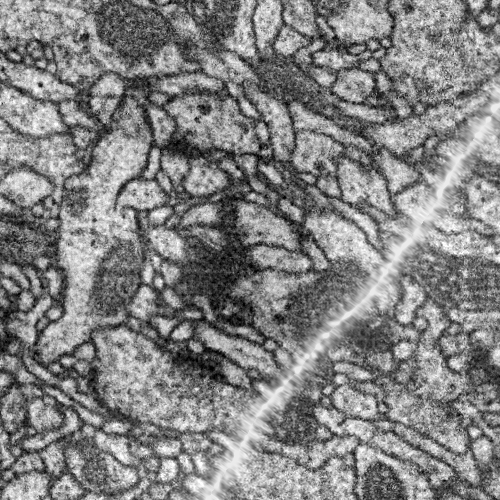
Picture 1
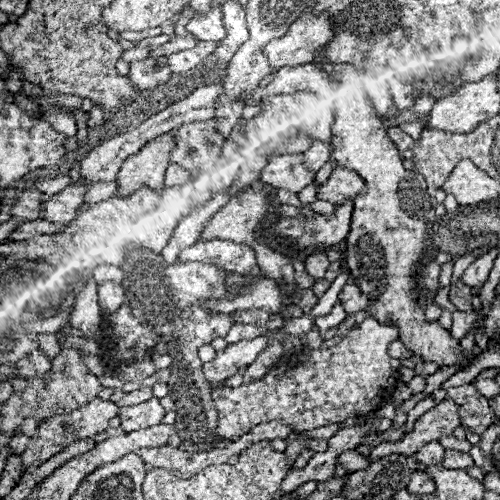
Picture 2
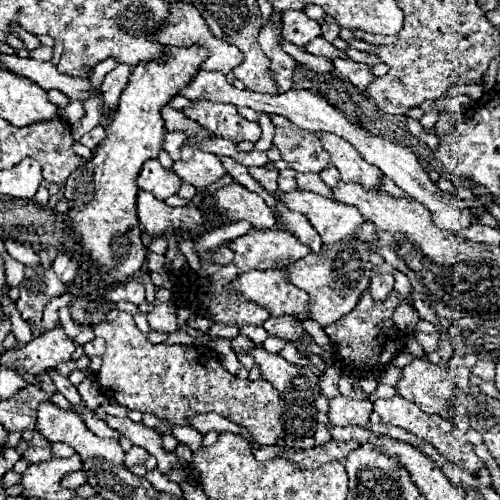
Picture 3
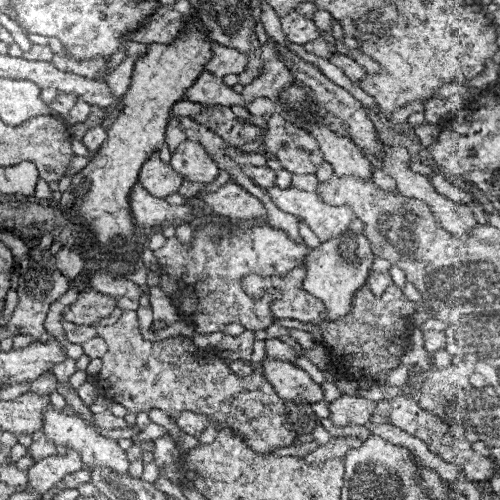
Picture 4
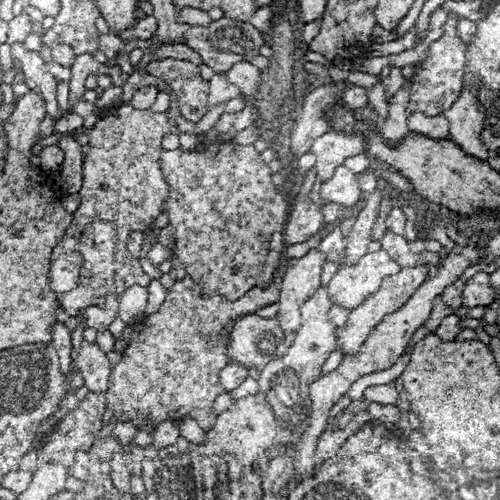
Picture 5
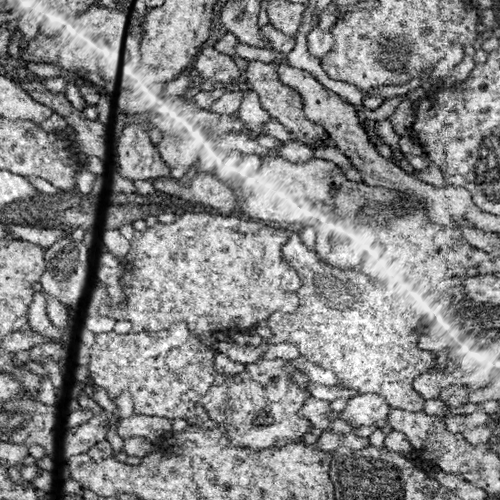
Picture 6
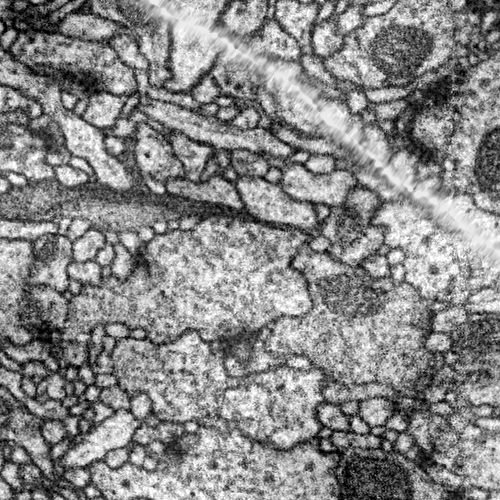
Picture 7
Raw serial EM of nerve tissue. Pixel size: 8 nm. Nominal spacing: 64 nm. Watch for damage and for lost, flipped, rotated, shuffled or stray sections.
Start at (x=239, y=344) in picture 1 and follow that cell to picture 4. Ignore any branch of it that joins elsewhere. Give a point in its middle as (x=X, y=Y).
(x=293, y=384)

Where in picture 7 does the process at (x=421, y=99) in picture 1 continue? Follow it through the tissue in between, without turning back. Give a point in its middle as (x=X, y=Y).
(x=418, y=35)

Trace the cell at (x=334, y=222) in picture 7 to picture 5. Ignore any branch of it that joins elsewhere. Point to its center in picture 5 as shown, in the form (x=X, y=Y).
(x=252, y=343)

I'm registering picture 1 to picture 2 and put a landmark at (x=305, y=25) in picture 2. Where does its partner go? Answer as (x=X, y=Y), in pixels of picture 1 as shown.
(x=196, y=36)

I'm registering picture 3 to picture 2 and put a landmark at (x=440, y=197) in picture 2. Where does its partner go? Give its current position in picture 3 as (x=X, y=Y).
(x=52, y=193)

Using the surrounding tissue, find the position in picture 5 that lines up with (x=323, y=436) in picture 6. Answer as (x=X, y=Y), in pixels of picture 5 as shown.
(x=69, y=332)

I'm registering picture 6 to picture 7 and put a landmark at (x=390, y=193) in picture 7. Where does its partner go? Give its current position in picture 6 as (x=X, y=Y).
(x=368, y=184)

